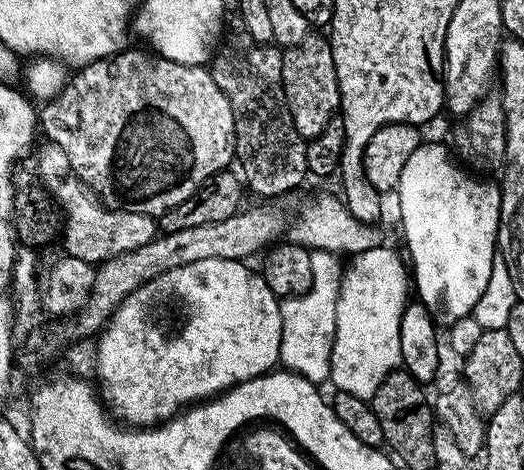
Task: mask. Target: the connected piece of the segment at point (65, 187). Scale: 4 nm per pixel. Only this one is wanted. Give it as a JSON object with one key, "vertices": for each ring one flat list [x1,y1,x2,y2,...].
{"vertices":[[46,143,38,153,36,172,42,186,50,192,64,218,64,228,60,233,60,241,66,244,65,252,76,259,84,259,91,263,109,261,111,257,136,251,136,247,144,247,159,236,160,230,155,218,143,213,129,213,123,209,109,209,102,204,84,182,72,171,68,163,68,155,60,151,60,147]]}

